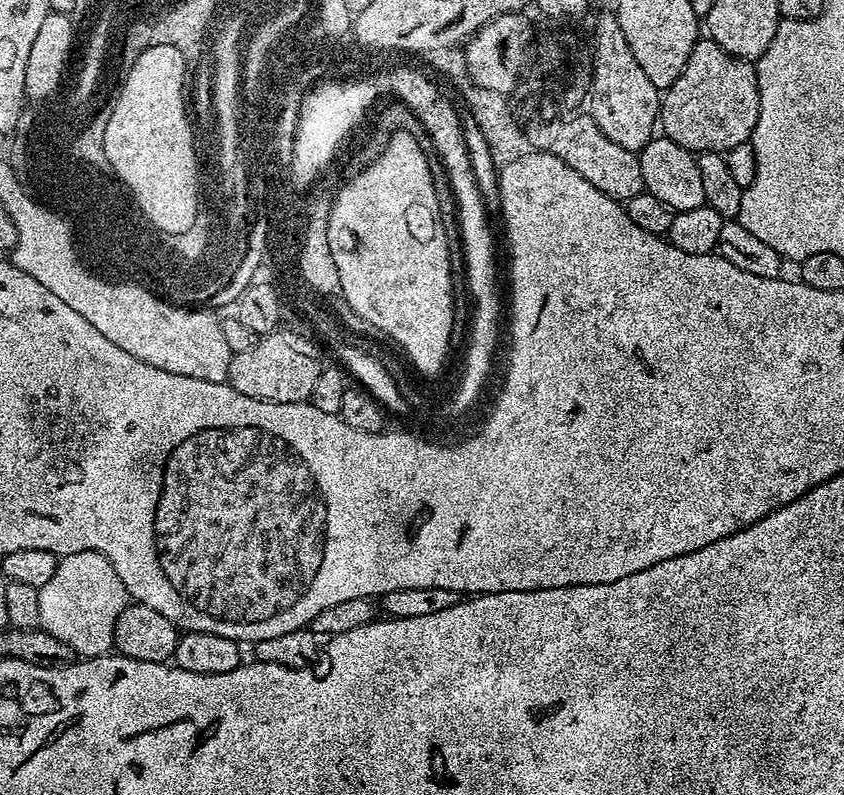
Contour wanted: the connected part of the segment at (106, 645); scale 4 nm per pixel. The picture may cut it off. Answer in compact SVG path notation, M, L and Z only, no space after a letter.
M79 552L63 557L54 570L54 578L50 578L50 582L46 582L46 586L42 586L38 591L40 593L38 602L40 627L44 631L54 634L54 638L70 646L73 653L80 658L107 656L113 651L112 639L116 619L118 614L122 614L122 610L128 607L130 597L126 586L122 586L118 574L114 574L114 566L110 566L105 556L97 552Z

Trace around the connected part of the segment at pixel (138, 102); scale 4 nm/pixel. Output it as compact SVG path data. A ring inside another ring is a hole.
M173 49L157 53L151 60L145 61L144 68L128 80L128 87L124 88L124 100L120 100L116 107L116 116L112 119L112 128L108 128L108 156L112 156L112 164L120 168L120 176L124 176L125 182L132 184L136 196L140 196L140 205L144 207L144 212L148 212L148 216L152 216L152 220L156 220L160 228L171 232L186 231L188 224L193 225L194 219L202 212L200 210L200 172L196 169L196 140L192 137L192 120L188 117L188 100L184 97L184 91L188 88L188 71L190 71L190 65L182 62L179 54L174 54Z

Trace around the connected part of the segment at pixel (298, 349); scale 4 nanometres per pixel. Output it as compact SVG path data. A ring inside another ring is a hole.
M279 331L259 337L253 348L232 357L227 383L238 390L238 394L275 404L303 404L311 401L314 381L318 378L322 361L296 343L300 342Z

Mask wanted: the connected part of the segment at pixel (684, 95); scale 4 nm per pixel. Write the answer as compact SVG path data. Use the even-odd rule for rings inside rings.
M710 38L697 39L694 50L690 50L690 58L678 74L678 78L663 93L660 102L659 127L669 140L678 142L687 152L718 152L728 154L731 148L740 148L749 143L752 131L758 122L758 78L756 69L749 61L738 60L731 56L722 46L718 46Z

